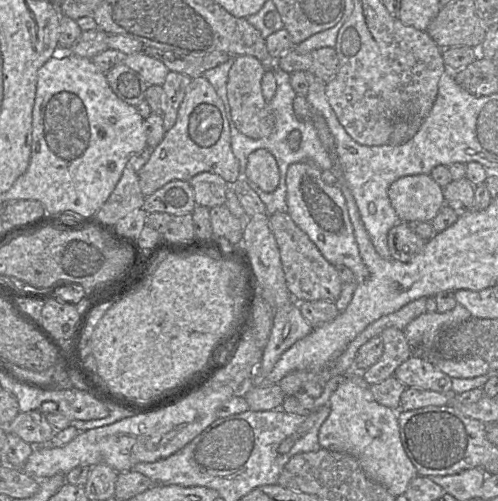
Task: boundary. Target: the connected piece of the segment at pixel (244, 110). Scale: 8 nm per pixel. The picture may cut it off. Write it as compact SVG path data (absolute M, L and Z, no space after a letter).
M239 55L229 70L227 97L231 108L232 120L243 135L252 139L268 137L274 130L275 117L263 96L261 81L267 69L253 56Z

